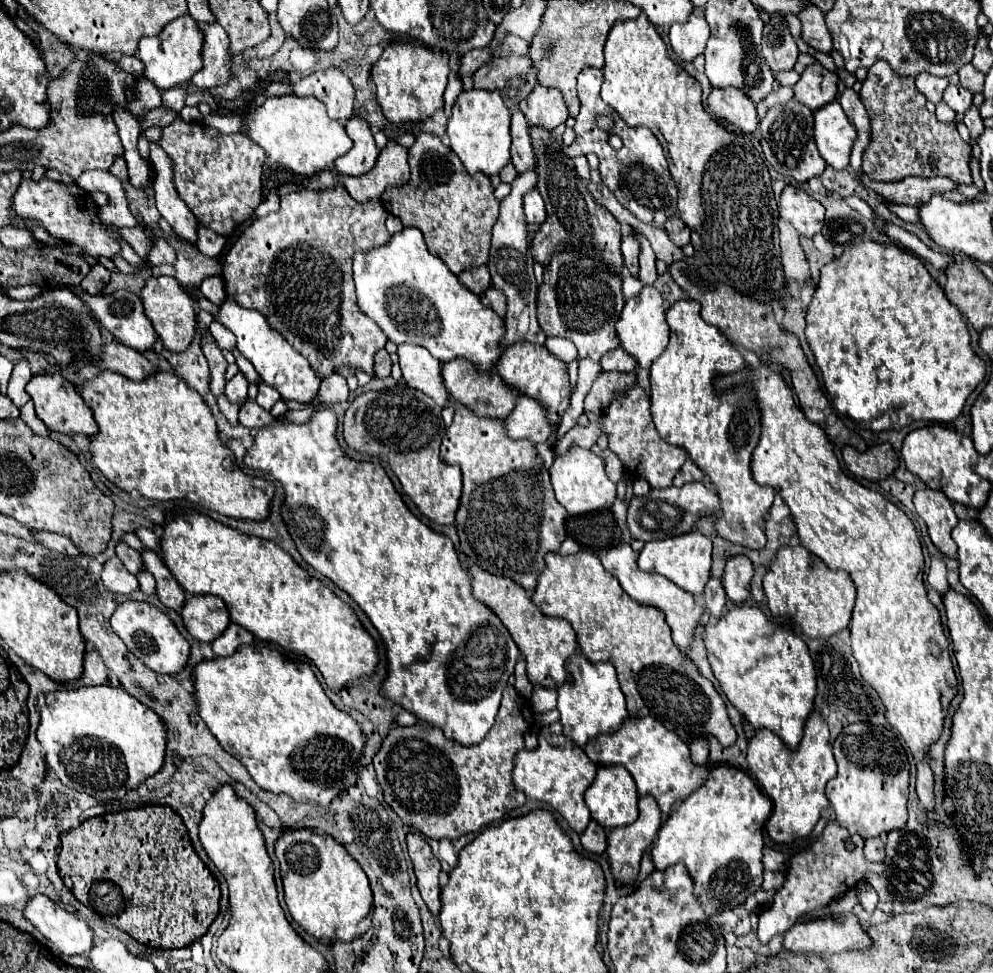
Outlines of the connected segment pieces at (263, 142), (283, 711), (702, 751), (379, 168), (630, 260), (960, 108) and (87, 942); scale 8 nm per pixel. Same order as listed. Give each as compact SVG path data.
M295 94L267 98L263 106L247 114L245 134L265 150L269 168L289 168L303 176L313 176L319 170L331 168L335 158L353 146L353 140L345 132L345 124L341 120L331 120L321 100L307 96L301 98Z
M241 646L233 656L203 660L195 668L195 700L199 716L225 752L239 758L251 778L265 790L289 794L295 802L329 806L335 796L359 778L359 760L367 744L361 726L343 710L335 708L323 692L315 672L271 646Z
M695 740L689 744L689 750L691 750L691 760L693 764L697 766L703 766L707 762L707 754L709 754L709 748L707 748L707 742L705 740Z
M389 140L387 148L381 150L373 170L361 176L343 176L343 186L357 202L379 200L389 186L403 186L409 182L407 148Z
M627 234L623 238L623 244L621 244L621 252L623 252L623 260L625 260L625 266L629 268L629 272L633 276L639 274L639 264L637 264L637 254L639 254L639 242L635 242L635 238L631 234Z
M949 84L943 92L943 102L949 104L957 114L963 114L967 108L971 108L973 104L973 94L969 90L965 90L963 86L955 86Z
M35 896L25 908L25 918L63 954L87 954L95 934L85 920L75 918L47 896Z

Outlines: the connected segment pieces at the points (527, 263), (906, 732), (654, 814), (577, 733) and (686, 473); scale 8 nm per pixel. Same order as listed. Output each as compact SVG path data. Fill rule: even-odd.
M529 170L515 178L511 194L501 202L501 214L499 220L493 226L493 240L491 240L491 252L489 252L489 272L493 278L493 286L497 286L507 296L507 314L503 318L505 322L505 334L499 342L501 348L507 348L519 340L529 340L533 344L545 342L545 332L541 330L537 318L535 318L535 300L537 300L537 280L533 276L533 258L527 250L527 222L523 214L523 194L537 186L537 172ZM523 310L529 310L529 330L527 336L519 336L517 332L517 320Z
M763 364L763 368L749 368L741 374L723 376L715 382L715 386L729 388L741 382L749 382L755 386L763 422L761 440L753 452L753 478L757 480L757 484L767 484L775 488L777 494L781 494L785 504L791 508L791 518L797 526L801 544L811 554L821 558L831 570L837 568L851 574L857 588L857 600L849 624L853 656L859 662L859 670L865 682L879 694L887 710L885 716L889 724L901 732L903 740L913 752L913 758L917 762L917 796L921 804L925 806L925 810L935 810L935 776L927 762L927 752L943 732L943 720L947 716L951 700L957 694L957 678L953 672L949 644L941 628L939 612L929 602L927 590L923 586L923 554L915 526L893 502L843 474L827 434L817 424L805 418L803 410L793 400L791 388L785 384L779 372L773 372L767 364Z
M651 794L639 800L639 818L629 826L619 826L609 832L607 856L615 880L633 884L639 874L639 862L645 848L653 842L661 826L661 810Z
M579 650L567 660L567 680L557 688L557 694L563 734L573 738L577 746L583 746L599 734L613 734L629 716L613 664L593 664Z
M689 458L689 460L685 462L685 466L677 472L673 484L675 484L675 486L683 486L683 484L687 484L687 482L691 482L691 480L703 480L703 478L705 478L705 474L703 474L703 472L695 466L695 462Z

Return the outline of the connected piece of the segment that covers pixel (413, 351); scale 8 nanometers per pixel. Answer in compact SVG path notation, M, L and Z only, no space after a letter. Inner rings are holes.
M401 344L397 354L407 386L431 396L439 406L447 406L449 392L443 384L441 362L433 358L427 348L415 344Z

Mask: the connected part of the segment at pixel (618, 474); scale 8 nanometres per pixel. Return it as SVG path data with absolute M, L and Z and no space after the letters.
M593 446L591 450L593 450L599 458L603 458L603 462L605 462L605 472L607 472L609 480L617 484L617 482L623 478L623 464L617 460L617 456L615 456L611 450L601 450L599 446Z

